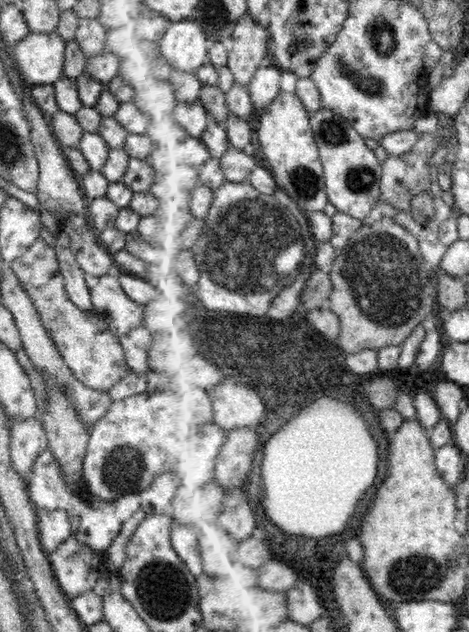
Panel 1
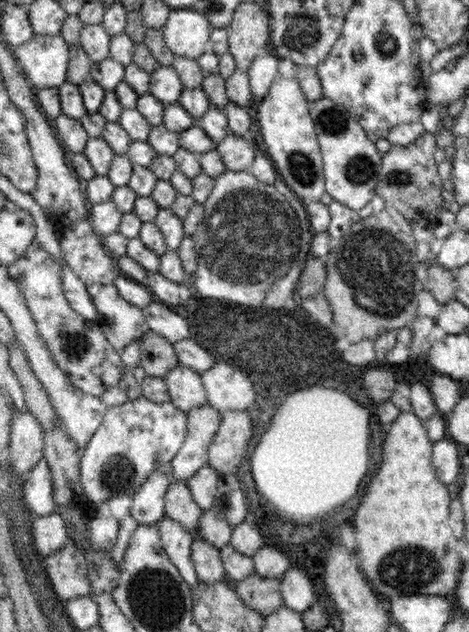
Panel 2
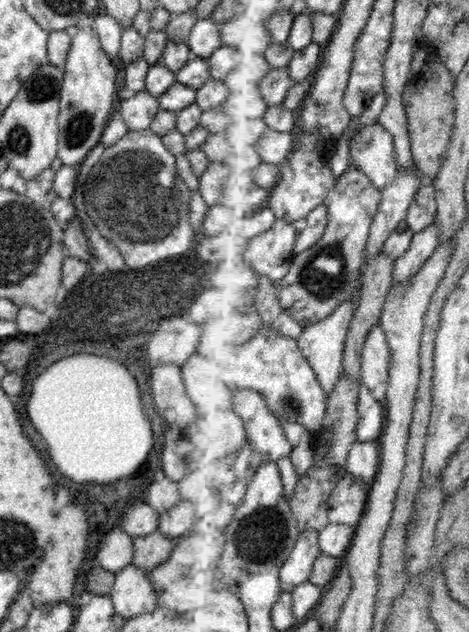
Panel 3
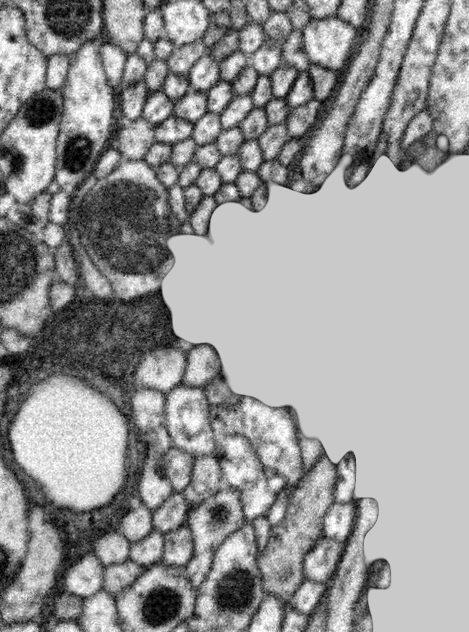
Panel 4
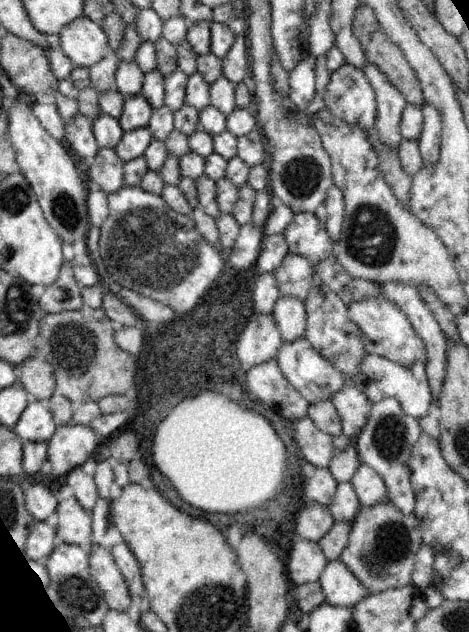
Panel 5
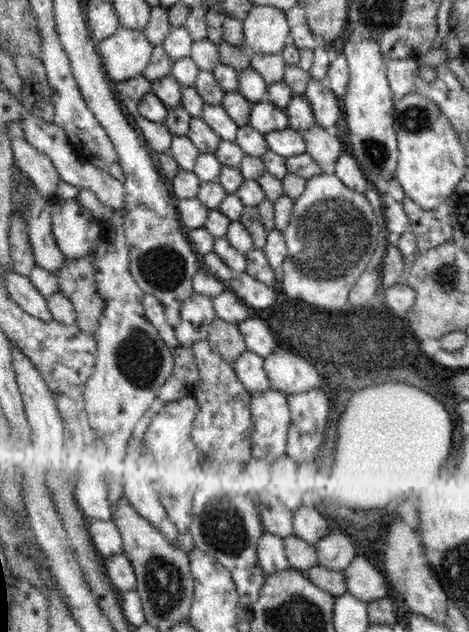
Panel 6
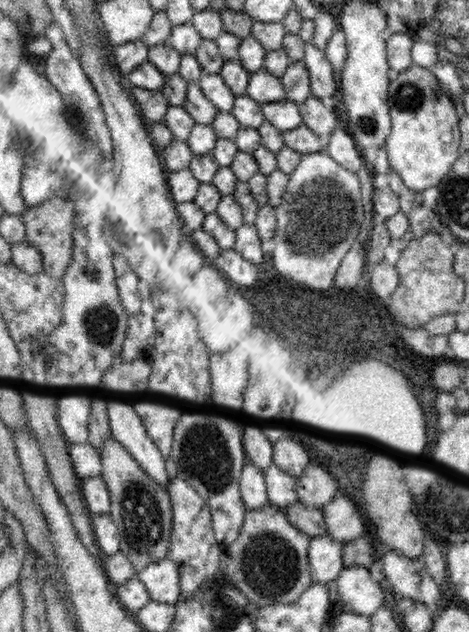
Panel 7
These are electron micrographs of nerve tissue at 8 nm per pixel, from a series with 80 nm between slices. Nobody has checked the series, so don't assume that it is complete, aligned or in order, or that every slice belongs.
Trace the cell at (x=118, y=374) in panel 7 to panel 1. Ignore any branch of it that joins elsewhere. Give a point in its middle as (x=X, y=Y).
(x=138, y=437)

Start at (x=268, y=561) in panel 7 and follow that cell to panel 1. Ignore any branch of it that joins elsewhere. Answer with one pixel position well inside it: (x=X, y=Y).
(x=223, y=607)

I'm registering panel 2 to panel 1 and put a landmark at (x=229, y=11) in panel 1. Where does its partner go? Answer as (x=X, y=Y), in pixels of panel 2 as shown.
(x=226, y=2)

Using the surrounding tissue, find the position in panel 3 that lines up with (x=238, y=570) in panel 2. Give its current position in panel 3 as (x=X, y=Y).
(x=179, y=530)

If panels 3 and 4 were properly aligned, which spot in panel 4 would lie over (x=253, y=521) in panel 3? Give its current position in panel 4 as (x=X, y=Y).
(x=228, y=576)

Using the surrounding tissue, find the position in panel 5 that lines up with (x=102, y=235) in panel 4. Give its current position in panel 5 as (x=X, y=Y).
(x=139, y=267)

